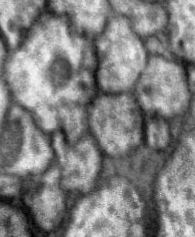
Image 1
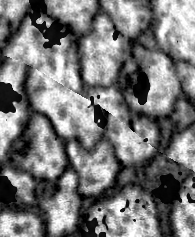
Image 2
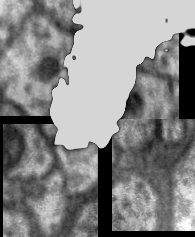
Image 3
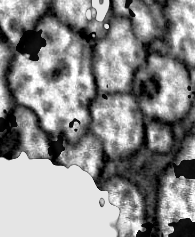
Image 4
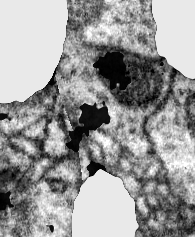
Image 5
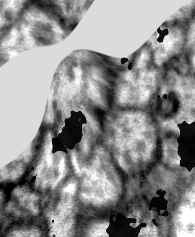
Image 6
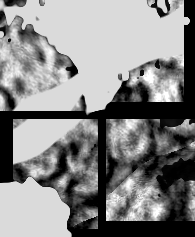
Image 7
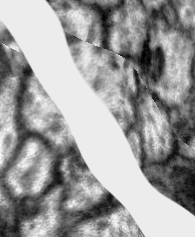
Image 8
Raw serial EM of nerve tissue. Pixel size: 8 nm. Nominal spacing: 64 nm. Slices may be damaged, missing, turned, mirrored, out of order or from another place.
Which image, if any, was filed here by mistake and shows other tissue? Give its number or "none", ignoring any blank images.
5

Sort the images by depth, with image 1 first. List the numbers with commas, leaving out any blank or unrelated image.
1, 3, 4, 2, 6, 7, 8

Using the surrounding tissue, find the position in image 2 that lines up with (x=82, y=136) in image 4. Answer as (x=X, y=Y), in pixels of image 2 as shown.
(x=96, y=142)

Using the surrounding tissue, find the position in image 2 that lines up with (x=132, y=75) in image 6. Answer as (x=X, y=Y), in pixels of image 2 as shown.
(x=92, y=43)

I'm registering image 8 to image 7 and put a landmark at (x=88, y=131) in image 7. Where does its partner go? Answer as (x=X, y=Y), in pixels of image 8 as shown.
(x=122, y=110)

